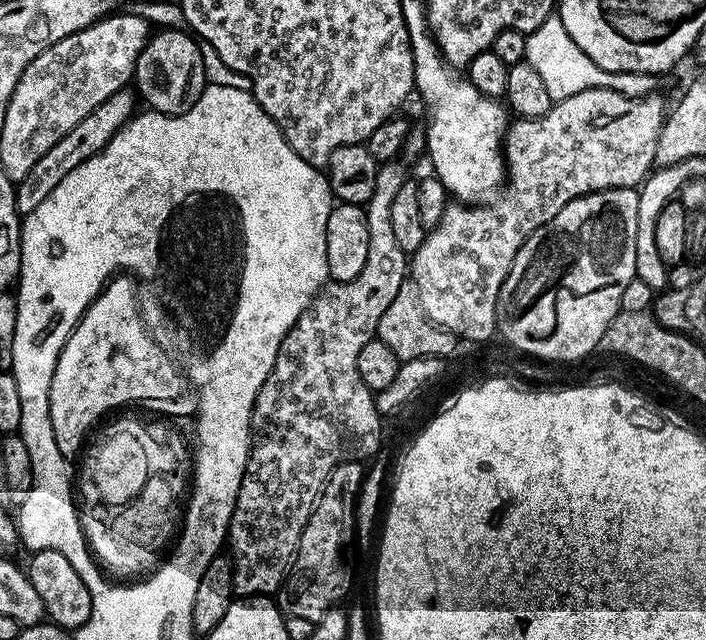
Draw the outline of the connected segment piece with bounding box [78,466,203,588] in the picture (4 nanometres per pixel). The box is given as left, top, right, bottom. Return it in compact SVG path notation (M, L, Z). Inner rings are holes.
M186 466L186 468L170 468L166 470L164 468L164 474L160 474L150 486L138 486L136 488L136 502L106 502L103 498L92 498L92 500L83 500L82 507L79 509L78 515L80 518L80 526L87 533L86 539L88 547L94 553L101 569L106 573L106 579L109 584L121 584L122 586L131 586L137 588L144 584L153 585L156 580L156 575L164 568L169 568L177 561L177 555L180 551L180 547L184 545L184 536L188 536L188 519L192 514L193 504L196 504L197 498L190 496L192 494L192 486L203 482L202 469L195 469L192 466Z

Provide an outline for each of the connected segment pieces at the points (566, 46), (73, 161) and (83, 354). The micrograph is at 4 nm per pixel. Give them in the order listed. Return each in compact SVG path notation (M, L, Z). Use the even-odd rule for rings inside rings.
M559 15L544 17L538 30L527 33L526 63L534 66L542 77L546 90L550 90L552 101L565 100L582 90L591 88L609 88L623 96L646 96L657 91L657 77L651 72L607 72L602 70L585 52L570 38L566 26L560 21Z
M123 88L116 91L106 102L100 103L86 118L76 123L30 168L29 174L17 183L16 188L18 210L22 216L32 213L43 199L48 198L55 186L58 186L62 178L70 174L71 170L76 169L82 162L88 161L94 154L100 153L109 144L113 134L123 128L135 113L133 97L135 98L135 95L129 89Z
M120 274L101 288L96 300L80 317L66 346L60 352L54 378L50 382L50 420L54 426L54 442L58 442L58 450L62 450L65 458L81 455L84 435L88 431L91 433L92 423L99 416L107 417L111 408L119 409L121 406L153 400L179 401L184 388L186 389L185 373L178 367L177 361L175 364L164 353L163 346L148 333L148 328L144 325L144 320L140 317L140 304L136 301L136 284L131 279L135 280L131 275Z

